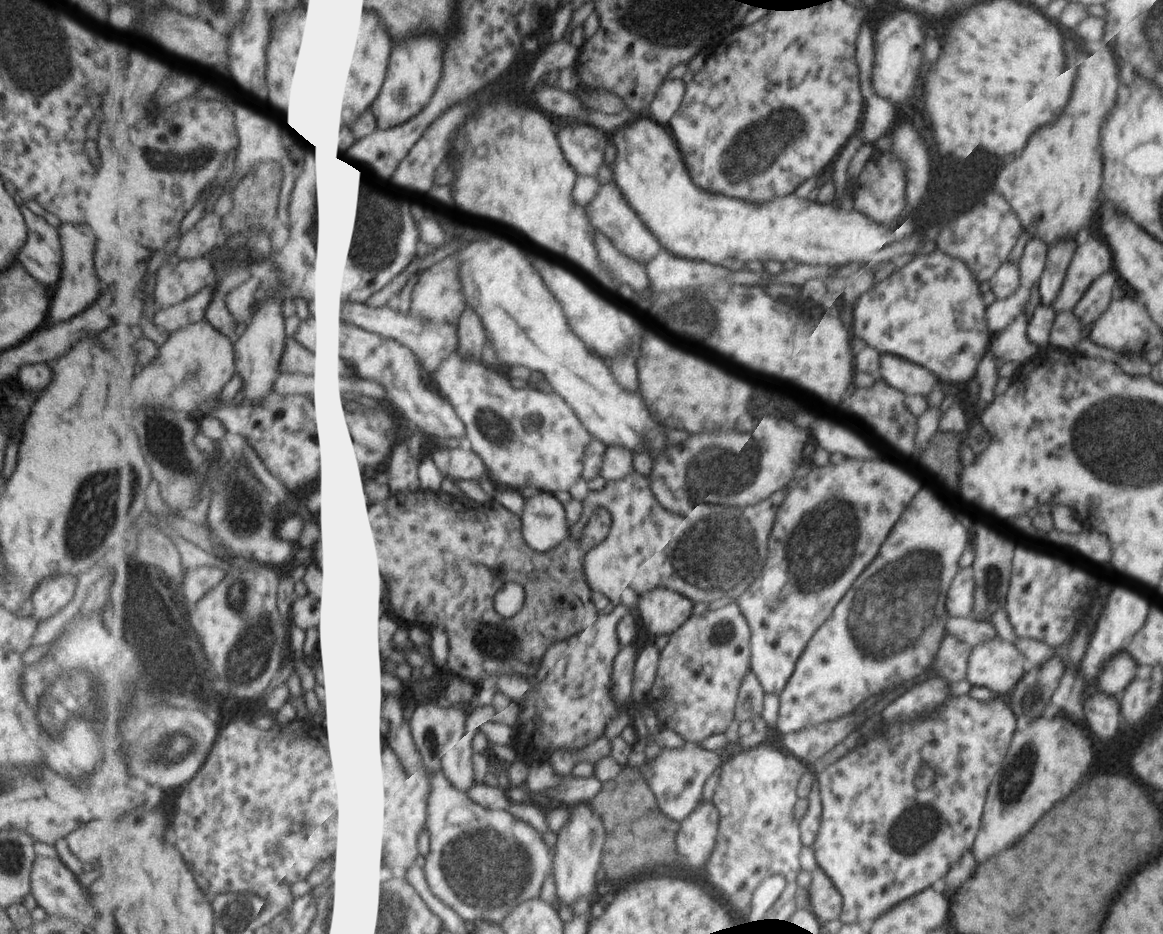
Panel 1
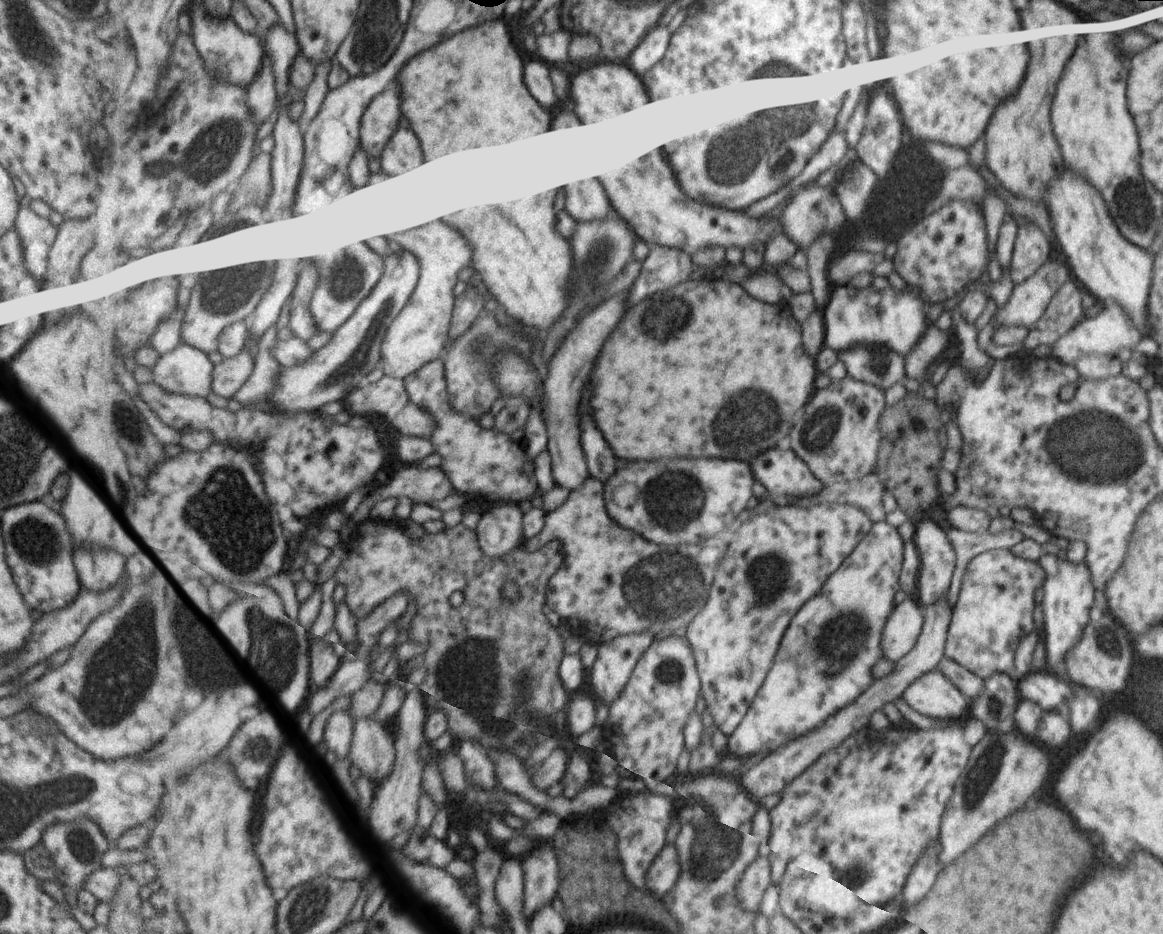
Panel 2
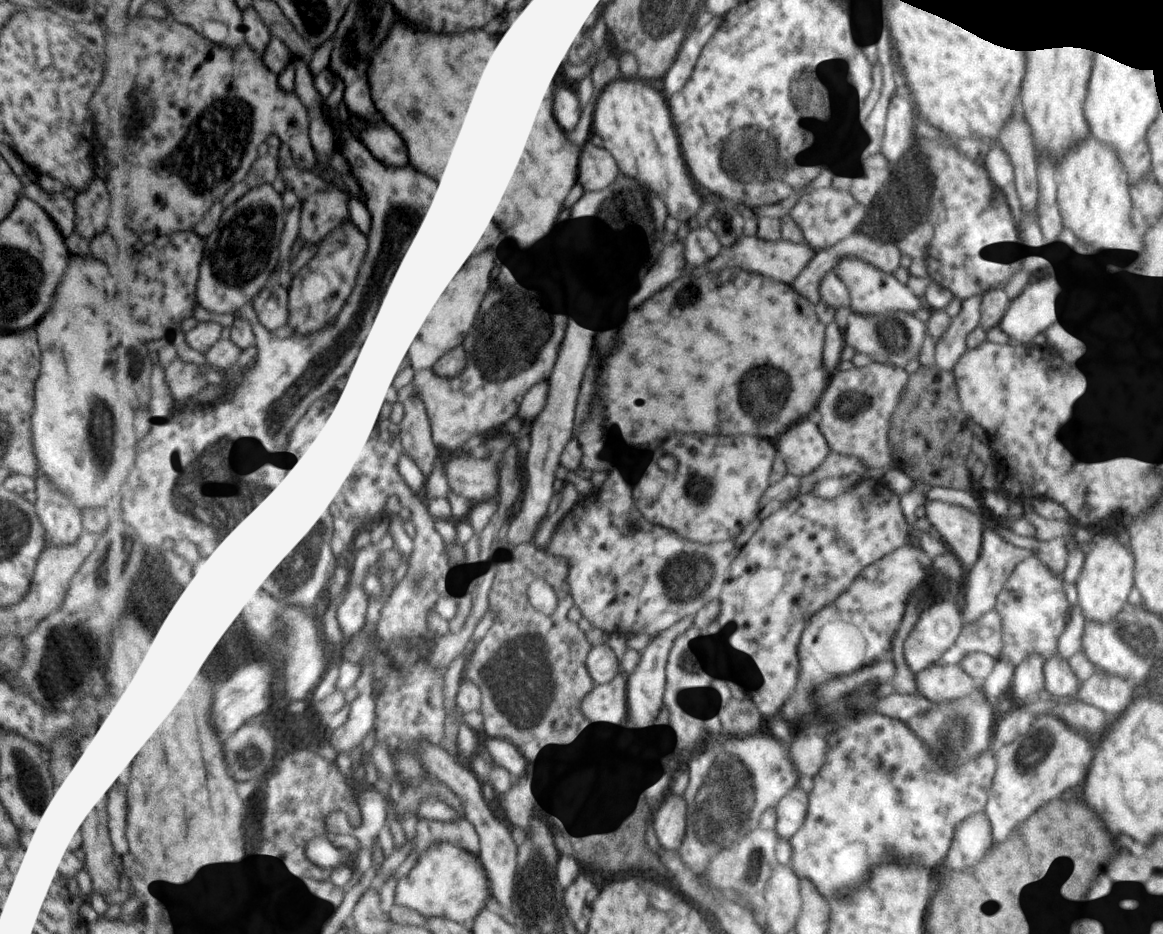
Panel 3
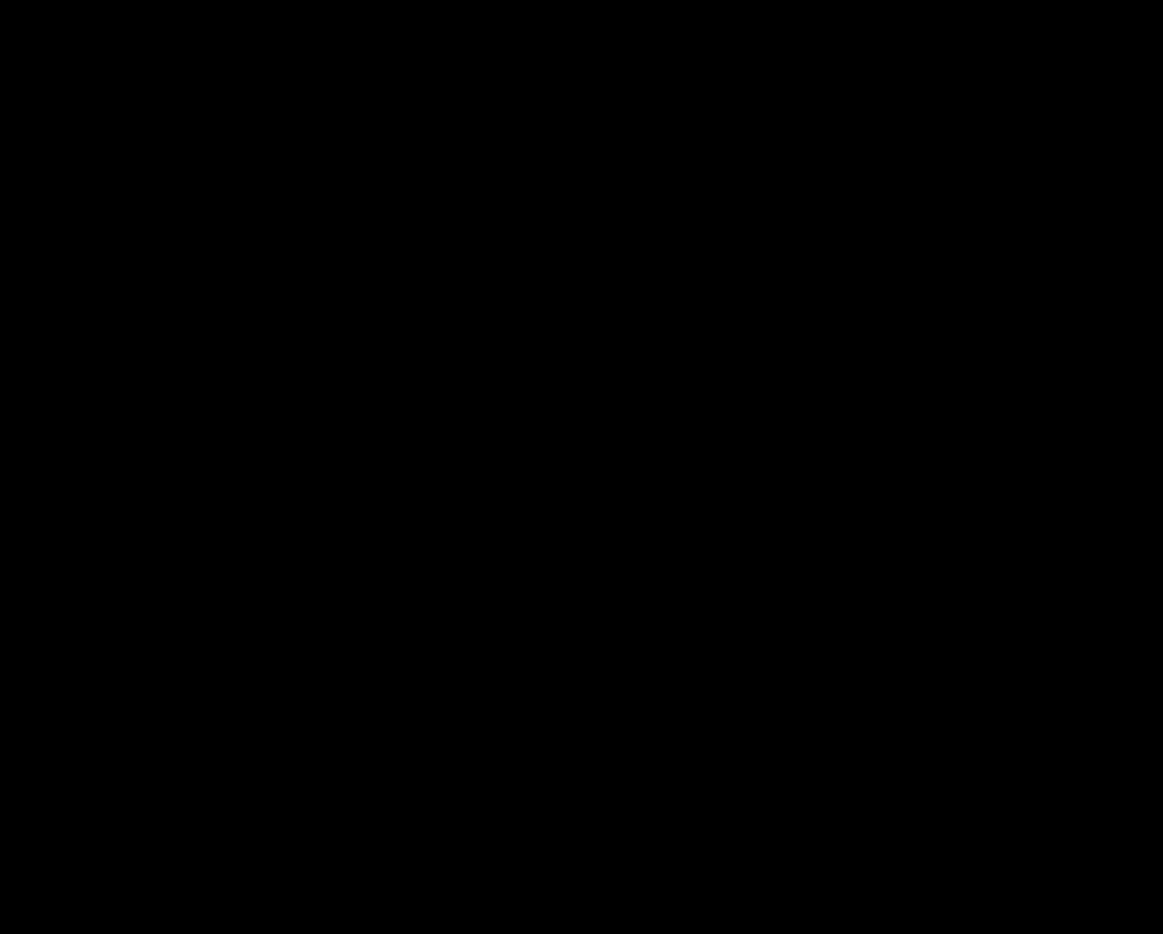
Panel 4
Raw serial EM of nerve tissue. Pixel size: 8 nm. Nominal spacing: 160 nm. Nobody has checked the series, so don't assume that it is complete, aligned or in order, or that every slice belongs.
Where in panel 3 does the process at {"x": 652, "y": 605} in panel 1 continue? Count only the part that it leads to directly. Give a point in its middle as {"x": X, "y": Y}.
{"x": 647, "y": 685}

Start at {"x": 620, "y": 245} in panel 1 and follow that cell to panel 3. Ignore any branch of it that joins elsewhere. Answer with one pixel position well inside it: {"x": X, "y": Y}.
{"x": 598, "y": 169}

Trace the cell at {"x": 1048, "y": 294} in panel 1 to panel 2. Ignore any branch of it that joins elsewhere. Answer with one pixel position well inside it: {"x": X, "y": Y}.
{"x": 1030, "y": 250}

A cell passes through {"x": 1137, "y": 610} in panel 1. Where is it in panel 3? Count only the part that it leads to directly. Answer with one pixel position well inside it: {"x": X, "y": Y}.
{"x": 1106, "y": 577}

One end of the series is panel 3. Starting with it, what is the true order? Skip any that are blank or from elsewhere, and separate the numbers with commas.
3, 2, 1

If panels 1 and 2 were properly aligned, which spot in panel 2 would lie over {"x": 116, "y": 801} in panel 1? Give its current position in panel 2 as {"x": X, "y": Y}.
{"x": 180, "y": 807}

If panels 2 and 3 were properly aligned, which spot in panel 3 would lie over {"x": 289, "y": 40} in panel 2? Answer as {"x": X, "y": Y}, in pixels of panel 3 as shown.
{"x": 281, "y": 41}

